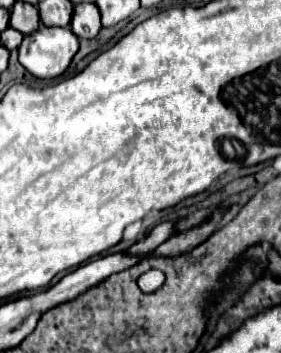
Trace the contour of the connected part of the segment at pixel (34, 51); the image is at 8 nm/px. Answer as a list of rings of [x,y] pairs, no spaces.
[[[40,26],[36,32],[24,36],[18,52],[20,64],[30,74],[36,78],[56,78],[78,52],[78,38],[70,28]]]

